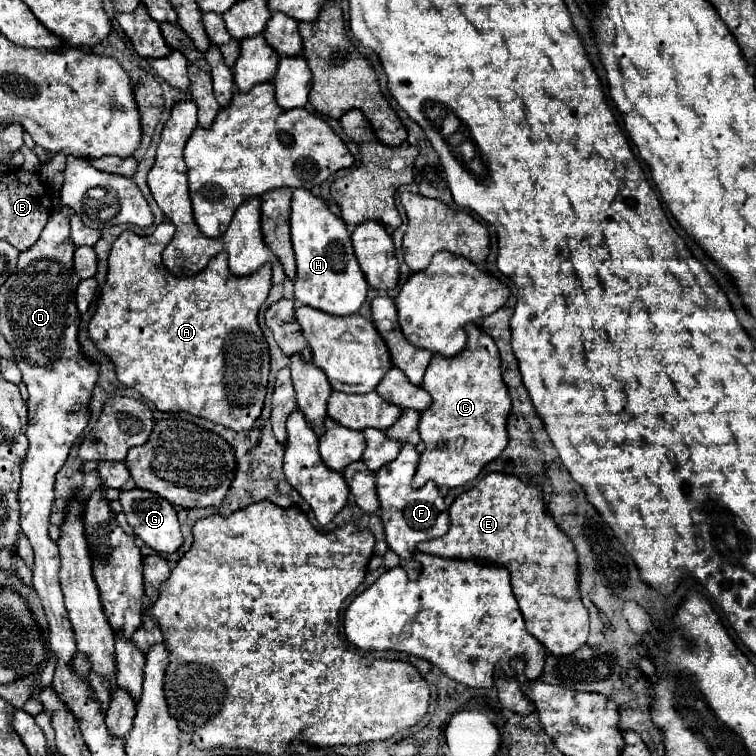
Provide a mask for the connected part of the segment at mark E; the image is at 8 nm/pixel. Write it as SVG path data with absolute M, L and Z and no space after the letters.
M489 474L475 488L457 496L457 500L449 508L451 526L445 536L419 542L417 550L433 556L445 558L483 558L505 566L511 572L513 594L517 596L519 610L525 618L527 632L535 636L553 656L567 656L579 650L589 636L589 614L581 602L577 590L577 554L573 544L565 538L565 534L557 528L551 516L547 516L541 490L535 484L527 484L509 474Z

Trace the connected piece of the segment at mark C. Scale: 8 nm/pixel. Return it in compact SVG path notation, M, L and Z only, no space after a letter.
M469 324L467 332L469 342L461 354L453 358L435 354L425 372L421 386L433 402L419 418L419 434L425 442L425 452L421 454L411 482L415 488L421 488L429 480L439 488L463 486L507 446L505 424L511 410L511 398L501 378L499 350L477 324Z

